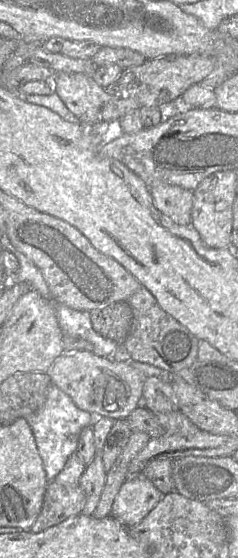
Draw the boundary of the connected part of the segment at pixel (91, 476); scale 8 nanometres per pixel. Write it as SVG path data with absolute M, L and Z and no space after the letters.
M95 456L80 478L79 485L86 496L86 503L81 514L92 516L100 500L105 486L106 471L104 470L101 456Z

